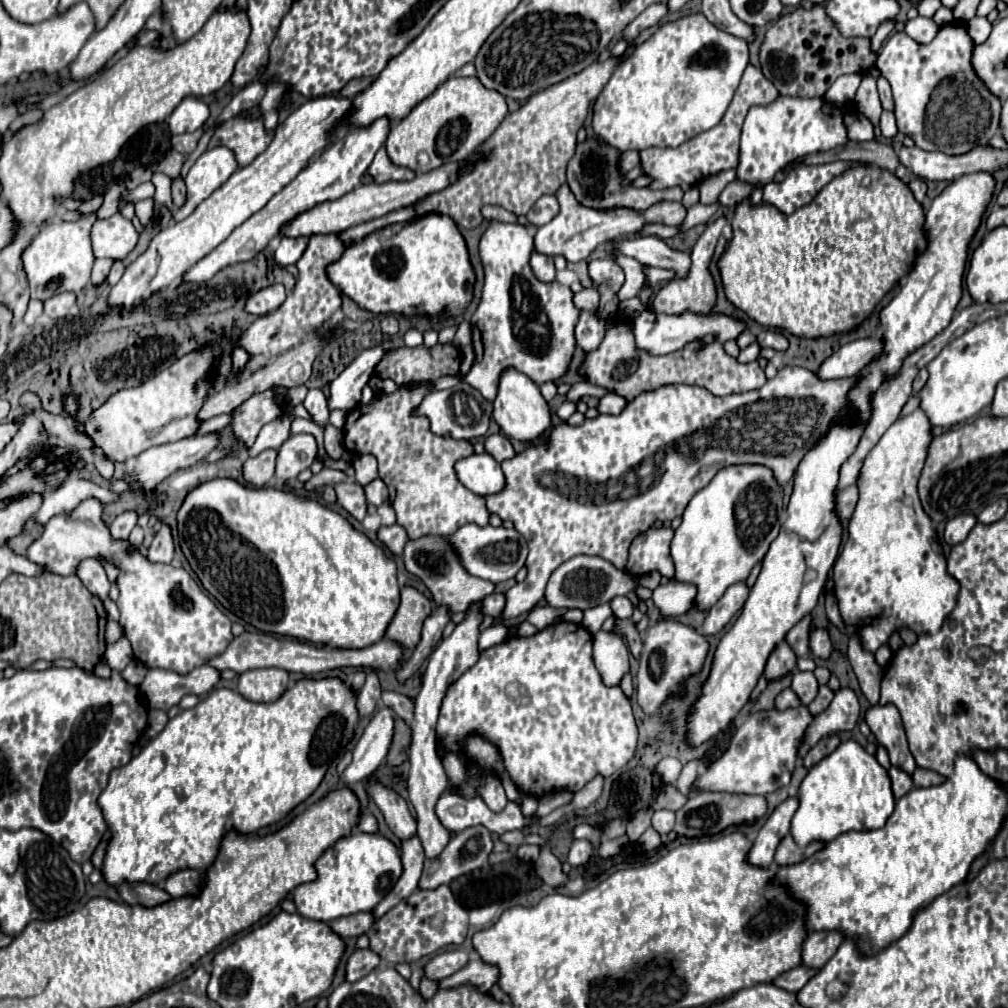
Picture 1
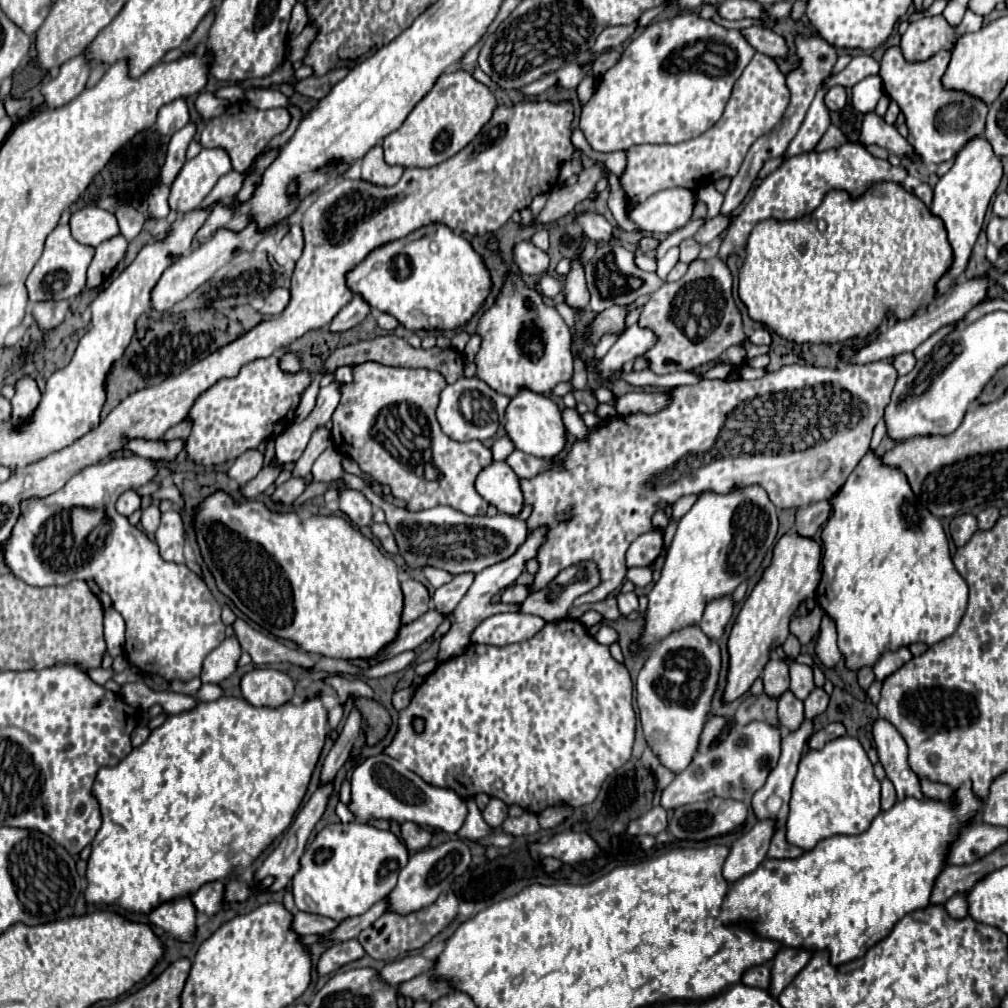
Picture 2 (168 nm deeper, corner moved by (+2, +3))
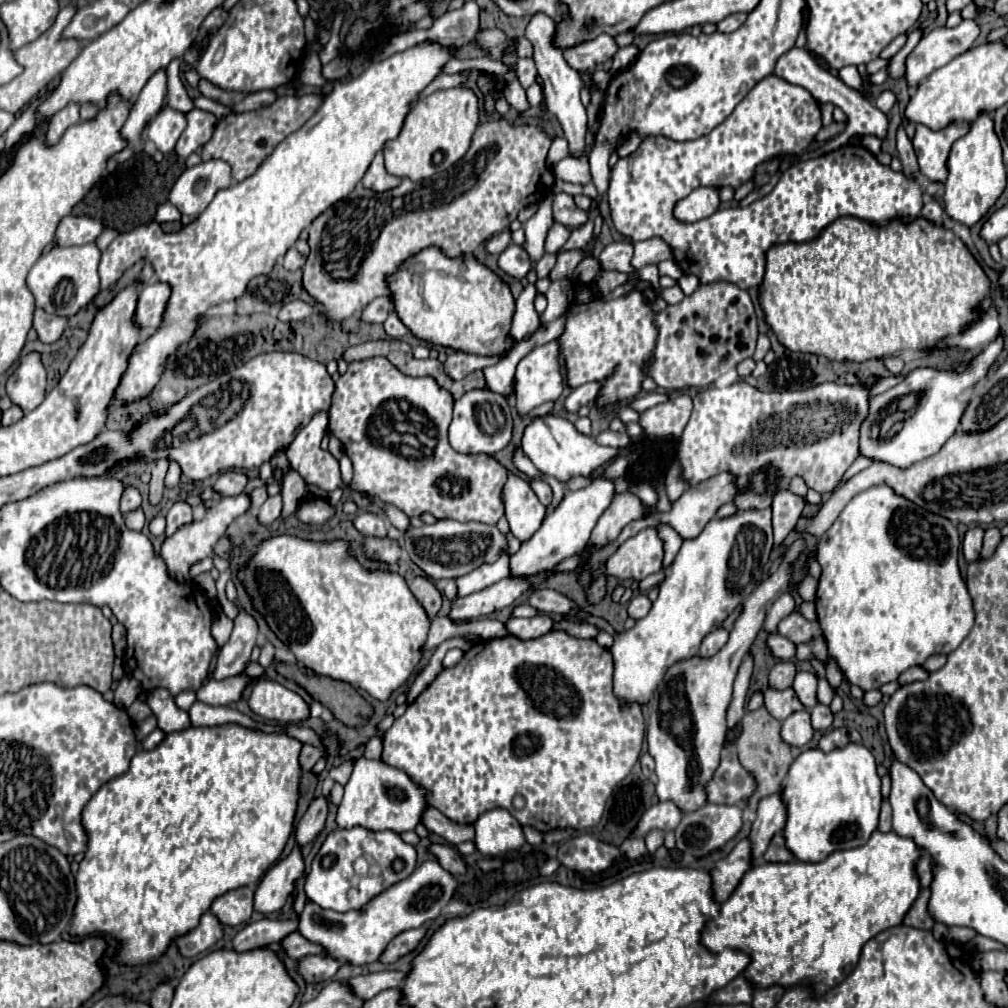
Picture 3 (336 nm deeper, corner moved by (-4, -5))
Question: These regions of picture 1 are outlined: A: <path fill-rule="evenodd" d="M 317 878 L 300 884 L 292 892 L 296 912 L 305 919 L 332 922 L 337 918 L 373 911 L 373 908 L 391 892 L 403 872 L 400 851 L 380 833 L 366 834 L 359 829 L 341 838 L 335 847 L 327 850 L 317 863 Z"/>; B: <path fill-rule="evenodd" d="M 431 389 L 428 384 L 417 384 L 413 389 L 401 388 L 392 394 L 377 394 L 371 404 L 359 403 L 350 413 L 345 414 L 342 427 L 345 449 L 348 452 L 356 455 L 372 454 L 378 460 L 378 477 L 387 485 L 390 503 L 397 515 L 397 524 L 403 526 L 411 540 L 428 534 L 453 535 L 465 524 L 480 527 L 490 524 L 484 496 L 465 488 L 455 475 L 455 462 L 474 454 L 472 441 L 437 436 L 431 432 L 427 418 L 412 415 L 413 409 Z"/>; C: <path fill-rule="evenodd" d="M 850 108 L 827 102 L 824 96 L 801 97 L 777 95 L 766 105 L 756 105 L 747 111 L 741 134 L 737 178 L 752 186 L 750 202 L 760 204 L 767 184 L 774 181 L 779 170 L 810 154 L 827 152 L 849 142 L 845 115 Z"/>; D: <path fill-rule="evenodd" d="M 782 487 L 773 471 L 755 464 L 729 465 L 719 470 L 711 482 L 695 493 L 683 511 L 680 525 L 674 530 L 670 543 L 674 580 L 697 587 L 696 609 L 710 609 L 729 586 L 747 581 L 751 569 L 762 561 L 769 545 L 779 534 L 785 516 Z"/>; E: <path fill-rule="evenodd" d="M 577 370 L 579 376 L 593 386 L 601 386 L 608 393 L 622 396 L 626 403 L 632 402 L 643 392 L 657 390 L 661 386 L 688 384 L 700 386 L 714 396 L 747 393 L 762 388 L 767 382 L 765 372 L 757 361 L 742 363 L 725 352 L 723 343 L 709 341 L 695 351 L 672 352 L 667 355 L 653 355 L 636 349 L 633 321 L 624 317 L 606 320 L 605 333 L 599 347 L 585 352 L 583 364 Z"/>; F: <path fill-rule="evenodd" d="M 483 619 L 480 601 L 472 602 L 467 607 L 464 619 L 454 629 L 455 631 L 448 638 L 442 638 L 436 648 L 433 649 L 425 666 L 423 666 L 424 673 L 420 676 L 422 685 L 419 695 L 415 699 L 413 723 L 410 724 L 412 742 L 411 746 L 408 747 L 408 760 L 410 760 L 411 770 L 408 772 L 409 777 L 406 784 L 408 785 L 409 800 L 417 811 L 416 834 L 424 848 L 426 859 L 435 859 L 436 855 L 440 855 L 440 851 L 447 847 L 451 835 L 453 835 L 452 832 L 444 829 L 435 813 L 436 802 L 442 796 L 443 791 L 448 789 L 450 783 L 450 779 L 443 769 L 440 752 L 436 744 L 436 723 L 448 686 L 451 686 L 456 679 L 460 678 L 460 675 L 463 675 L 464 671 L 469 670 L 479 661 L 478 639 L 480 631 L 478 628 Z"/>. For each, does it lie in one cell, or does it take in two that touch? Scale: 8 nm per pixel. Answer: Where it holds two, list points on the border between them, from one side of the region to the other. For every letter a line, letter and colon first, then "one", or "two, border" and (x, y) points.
A: one
B: one
C: one
D: one
E: one
F: one

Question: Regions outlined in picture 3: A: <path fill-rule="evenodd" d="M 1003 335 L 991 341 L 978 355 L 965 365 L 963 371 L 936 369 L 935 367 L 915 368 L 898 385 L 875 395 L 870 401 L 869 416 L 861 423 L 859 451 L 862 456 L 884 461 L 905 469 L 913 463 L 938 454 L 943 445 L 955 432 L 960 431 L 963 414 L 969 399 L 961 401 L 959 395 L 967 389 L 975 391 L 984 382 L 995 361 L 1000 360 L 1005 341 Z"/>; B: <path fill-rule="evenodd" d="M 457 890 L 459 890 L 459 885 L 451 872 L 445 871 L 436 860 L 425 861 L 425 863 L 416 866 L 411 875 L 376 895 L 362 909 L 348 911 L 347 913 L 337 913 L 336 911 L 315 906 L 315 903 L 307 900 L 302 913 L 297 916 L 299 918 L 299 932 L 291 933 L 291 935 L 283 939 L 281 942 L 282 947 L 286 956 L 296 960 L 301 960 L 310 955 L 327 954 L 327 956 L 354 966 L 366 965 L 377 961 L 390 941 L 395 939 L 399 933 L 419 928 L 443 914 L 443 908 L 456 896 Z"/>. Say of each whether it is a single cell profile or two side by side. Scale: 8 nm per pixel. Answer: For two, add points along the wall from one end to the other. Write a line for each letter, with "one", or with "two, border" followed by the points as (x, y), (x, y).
A: one
B: two, border (298, 932), (310, 940), (318, 942), (325, 949), (324, 953)

